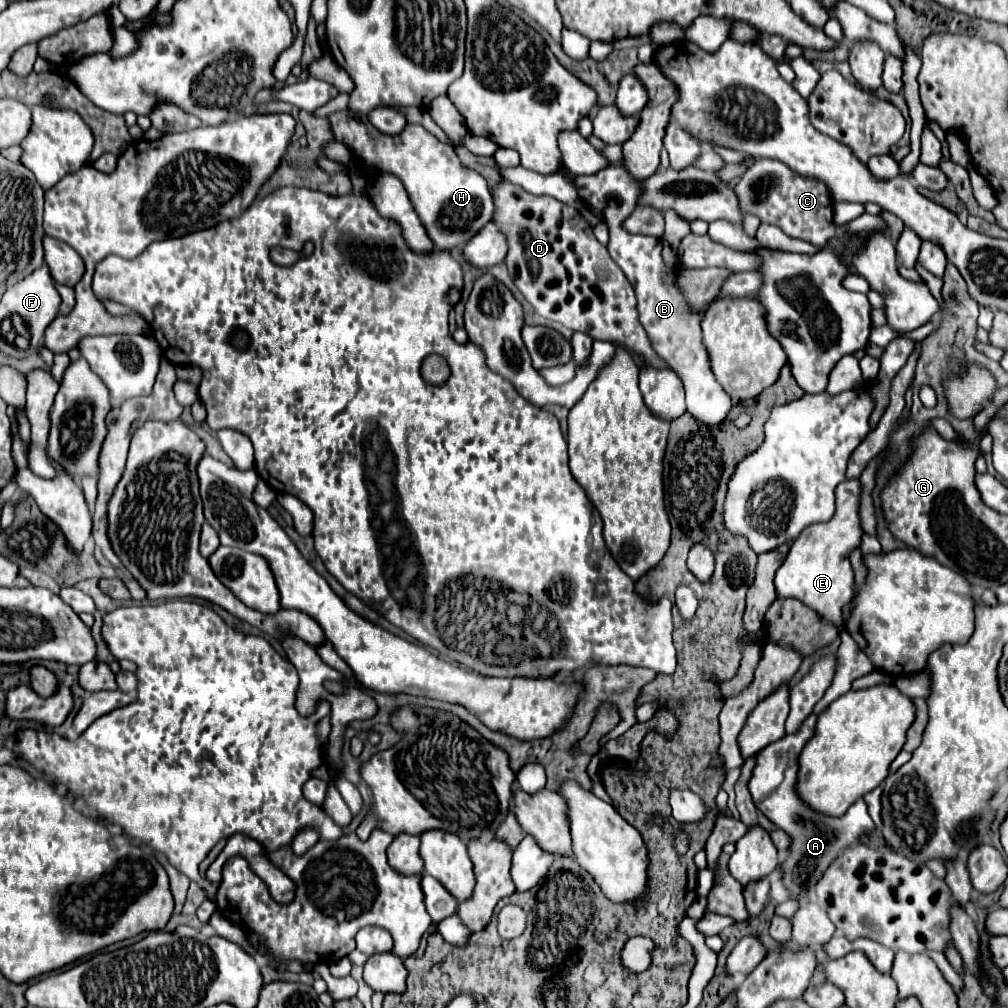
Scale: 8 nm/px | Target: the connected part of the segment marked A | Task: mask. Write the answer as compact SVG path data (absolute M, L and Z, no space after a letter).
M809 715L805 723L801 725L799 733L795 735L785 735L777 743L767 745L755 755L755 767L753 775L749 779L749 791L755 801L755 807L779 829L783 829L789 839L789 857L781 863L781 881L783 887L787 889L789 897L805 903L809 897L809 891L817 885L819 877L823 877L825 869L847 849L853 845L859 845L863 835L871 835L875 831L873 819L869 817L865 809L865 801L859 799L853 807L843 817L829 817L821 815L815 809L809 809L803 801L799 801L797 795L797 769L799 769L799 755L805 747L805 743L813 737L815 733L815 723L817 717Z

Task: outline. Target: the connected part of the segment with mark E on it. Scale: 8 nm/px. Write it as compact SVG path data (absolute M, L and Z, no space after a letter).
M859 479L843 481L837 491L837 511L833 519L825 523L813 523L801 531L801 535L793 541L785 563L779 567L775 575L777 597L795 597L805 605L815 609L823 619L831 621L841 629L841 609L853 599L853 569L849 563L849 555L853 549L861 545L863 529L859 519L859 503L861 503L861 483Z

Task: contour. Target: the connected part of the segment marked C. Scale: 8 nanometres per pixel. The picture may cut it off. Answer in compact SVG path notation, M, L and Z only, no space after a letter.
M757 159L735 185L741 211L757 215L763 223L779 227L785 235L809 241L817 247L827 245L837 235L833 223L833 201L829 187L821 179L803 177L775 159Z

